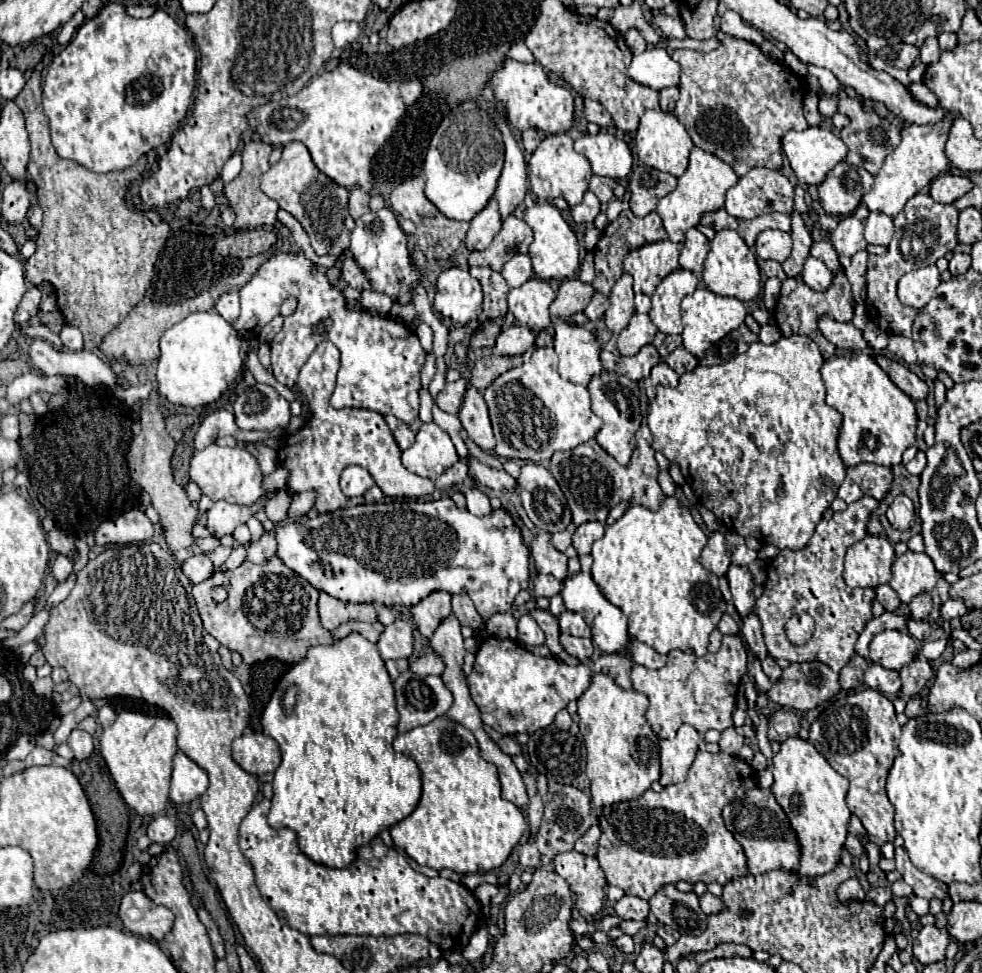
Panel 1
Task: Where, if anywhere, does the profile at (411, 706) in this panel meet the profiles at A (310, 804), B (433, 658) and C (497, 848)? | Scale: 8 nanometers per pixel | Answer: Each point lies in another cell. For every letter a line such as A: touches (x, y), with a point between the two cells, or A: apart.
A: touches (396, 706)
B: touches (424, 674)
C: touches (421, 725)

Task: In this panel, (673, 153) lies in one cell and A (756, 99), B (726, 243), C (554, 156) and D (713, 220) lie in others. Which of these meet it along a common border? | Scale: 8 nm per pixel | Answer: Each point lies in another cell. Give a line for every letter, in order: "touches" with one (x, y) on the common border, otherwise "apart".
A: touches (684, 127)
B: apart
C: apart
D: apart

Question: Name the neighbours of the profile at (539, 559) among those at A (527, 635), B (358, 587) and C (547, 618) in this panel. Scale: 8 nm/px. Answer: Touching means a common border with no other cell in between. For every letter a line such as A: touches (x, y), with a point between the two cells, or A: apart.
A: apart
B: touches (529, 557)
C: apart

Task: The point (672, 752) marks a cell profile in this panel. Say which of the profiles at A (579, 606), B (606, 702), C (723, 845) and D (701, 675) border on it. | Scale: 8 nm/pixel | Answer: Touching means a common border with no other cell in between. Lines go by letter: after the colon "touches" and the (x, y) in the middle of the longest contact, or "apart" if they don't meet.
A: apart
B: touches (659, 759)
C: touches (687, 772)
D: touches (679, 727)

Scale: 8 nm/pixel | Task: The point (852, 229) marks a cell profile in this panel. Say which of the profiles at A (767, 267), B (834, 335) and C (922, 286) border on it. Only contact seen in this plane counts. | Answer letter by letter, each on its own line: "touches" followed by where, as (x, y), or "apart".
A: apart
B: apart
C: apart

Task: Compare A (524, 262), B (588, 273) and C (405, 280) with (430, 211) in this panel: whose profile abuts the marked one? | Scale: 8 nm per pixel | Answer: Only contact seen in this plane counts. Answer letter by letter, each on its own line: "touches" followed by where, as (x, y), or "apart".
A: apart
B: apart
C: touches (393, 212)

